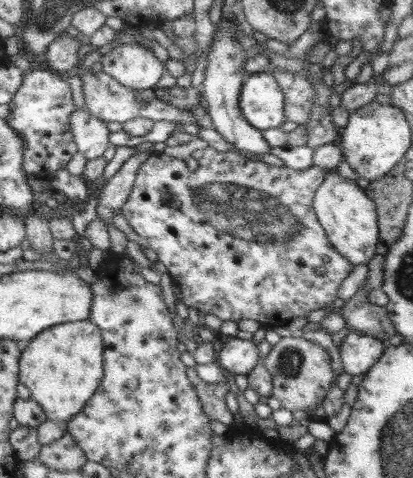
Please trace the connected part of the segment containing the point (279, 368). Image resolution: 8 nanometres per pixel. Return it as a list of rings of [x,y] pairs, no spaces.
[[[282,337],[272,345],[270,353],[260,362],[272,374],[274,386],[271,396],[280,402],[282,408],[290,411],[304,410],[310,419],[315,419],[322,400],[330,392],[330,388],[337,385],[337,378],[340,376],[340,373],[334,371],[332,358],[326,349],[304,337]]]

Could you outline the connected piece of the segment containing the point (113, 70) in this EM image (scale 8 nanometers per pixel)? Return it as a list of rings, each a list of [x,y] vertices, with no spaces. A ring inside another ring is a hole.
[[[117,44],[99,62],[106,74],[122,87],[133,90],[154,90],[166,72],[154,52],[140,44]]]

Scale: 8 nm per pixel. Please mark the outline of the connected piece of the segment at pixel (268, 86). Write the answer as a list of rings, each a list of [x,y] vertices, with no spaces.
[[[259,72],[250,74],[244,83],[239,106],[246,120],[261,131],[282,126],[287,121],[285,97],[276,78],[270,73]]]

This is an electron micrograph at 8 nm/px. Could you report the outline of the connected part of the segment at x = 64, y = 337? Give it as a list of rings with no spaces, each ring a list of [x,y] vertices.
[[[89,318],[55,324],[39,332],[20,353],[19,383],[30,390],[29,398],[40,405],[47,420],[65,424],[98,390],[104,376],[101,332]]]

